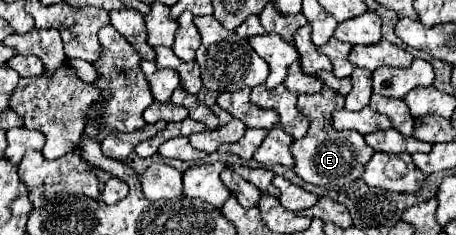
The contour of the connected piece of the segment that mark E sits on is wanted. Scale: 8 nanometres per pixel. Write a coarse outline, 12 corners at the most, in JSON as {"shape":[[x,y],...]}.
{"shape":[[299,95],[309,131],[291,143],[295,173],[313,185],[349,185],[373,149],[359,131],[335,131],[345,97]]}

